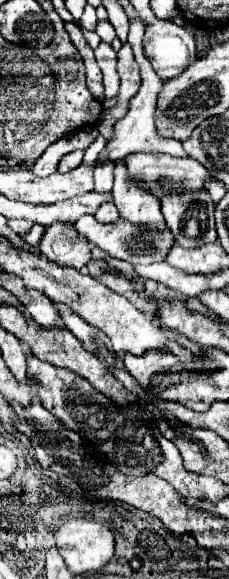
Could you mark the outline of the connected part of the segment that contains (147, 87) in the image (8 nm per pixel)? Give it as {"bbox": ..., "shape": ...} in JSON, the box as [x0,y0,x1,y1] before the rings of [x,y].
{"bbox":[96,17,186,163],"shape":[[[134,17],[130,19],[130,33],[128,33],[128,43],[132,45],[132,51],[134,51],[134,57],[136,57],[136,63],[140,67],[140,73],[142,73],[142,85],[140,85],[140,91],[130,99],[130,107],[128,107],[128,113],[116,123],[114,127],[114,133],[112,133],[112,139],[106,141],[106,147],[104,151],[98,155],[96,163],[104,163],[104,159],[112,159],[112,161],[118,161],[120,157],[128,155],[128,153],[168,153],[168,155],[174,155],[174,157],[182,157],[186,155],[186,151],[182,149],[182,143],[176,141],[176,139],[164,139],[158,131],[156,131],[156,125],[154,125],[154,113],[156,113],[156,99],[158,99],[158,93],[160,93],[160,87],[162,87],[162,79],[156,75],[156,71],[152,69],[152,65],[148,63],[148,57],[144,55],[144,47],[142,47],[142,37],[144,37],[144,31],[146,31],[146,23],[140,19],[140,17]]]}

